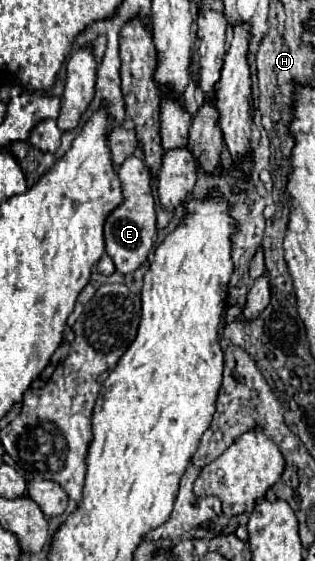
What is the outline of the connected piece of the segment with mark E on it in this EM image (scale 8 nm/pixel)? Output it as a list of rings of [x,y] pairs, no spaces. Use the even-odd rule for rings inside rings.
[[[135,155],[127,157],[123,165],[117,169],[121,181],[123,203],[115,207],[105,219],[105,253],[113,259],[117,273],[133,273],[149,255],[155,243],[157,227],[155,227],[155,201],[151,195],[151,177],[141,159]]]

